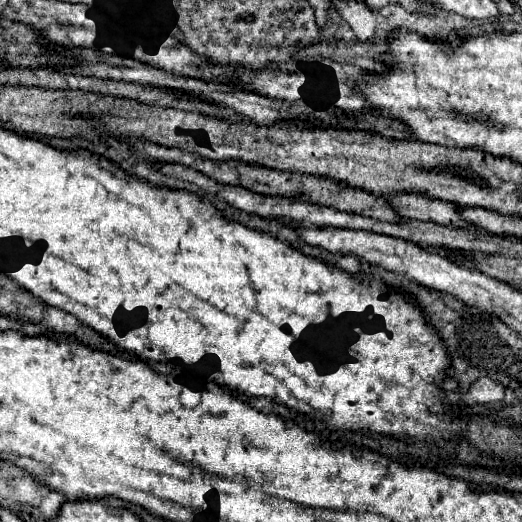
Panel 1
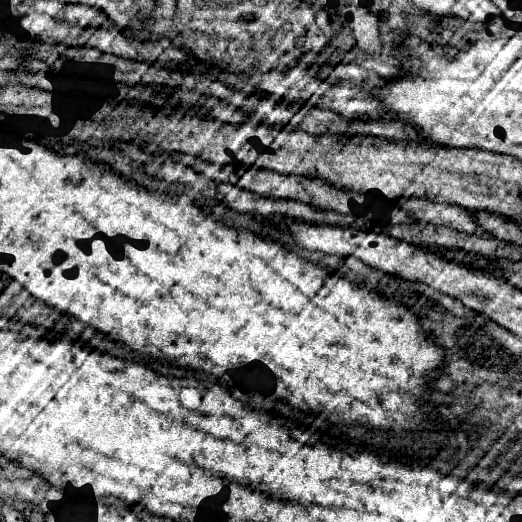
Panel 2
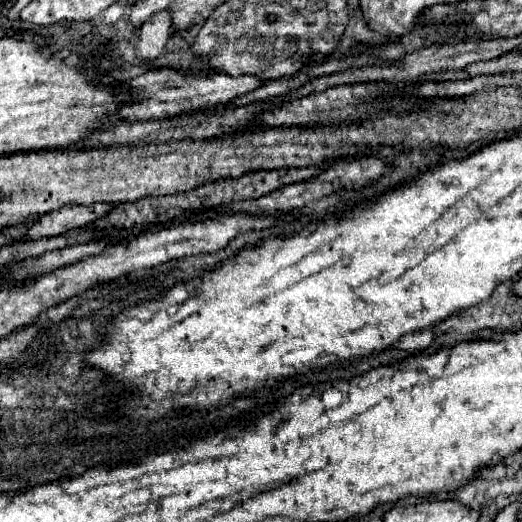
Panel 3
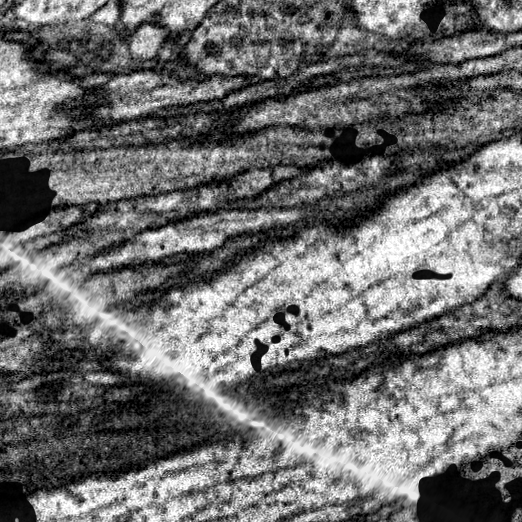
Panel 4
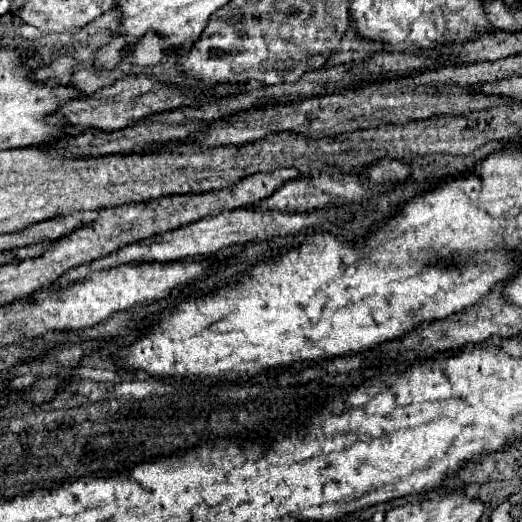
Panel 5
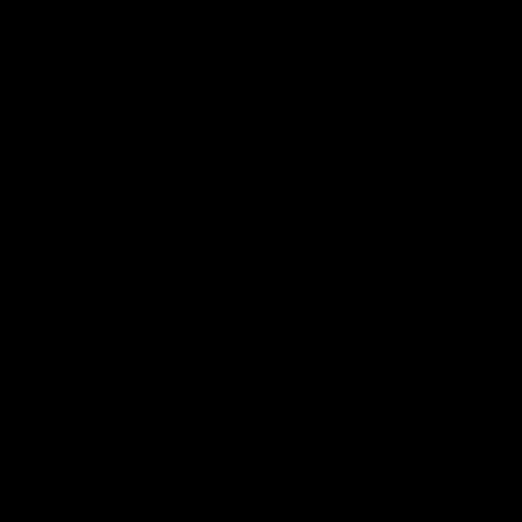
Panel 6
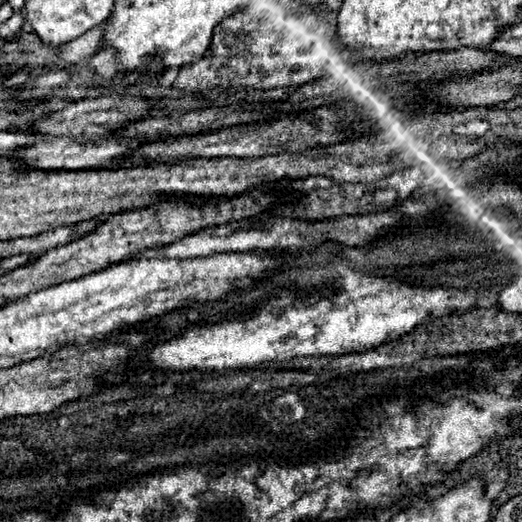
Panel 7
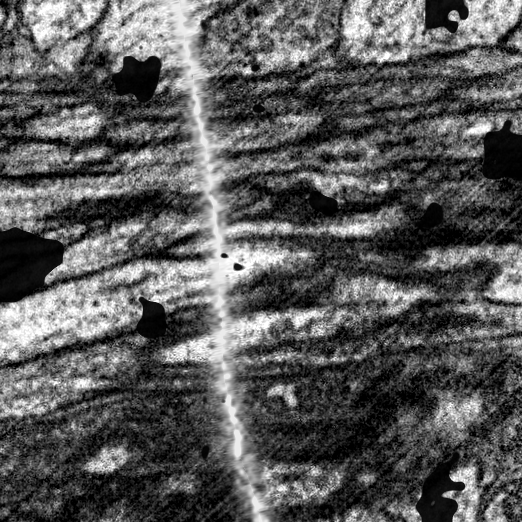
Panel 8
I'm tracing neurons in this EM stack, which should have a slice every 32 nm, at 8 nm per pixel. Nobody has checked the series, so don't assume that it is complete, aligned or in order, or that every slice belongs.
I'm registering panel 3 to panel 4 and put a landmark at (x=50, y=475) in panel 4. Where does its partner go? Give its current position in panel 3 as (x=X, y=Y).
(x=45, y=472)

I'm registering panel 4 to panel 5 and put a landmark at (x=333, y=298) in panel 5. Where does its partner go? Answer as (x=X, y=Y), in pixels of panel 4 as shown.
(x=328, y=295)

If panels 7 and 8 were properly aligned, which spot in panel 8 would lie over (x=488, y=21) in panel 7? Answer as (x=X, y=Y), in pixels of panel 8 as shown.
(x=493, y=19)

